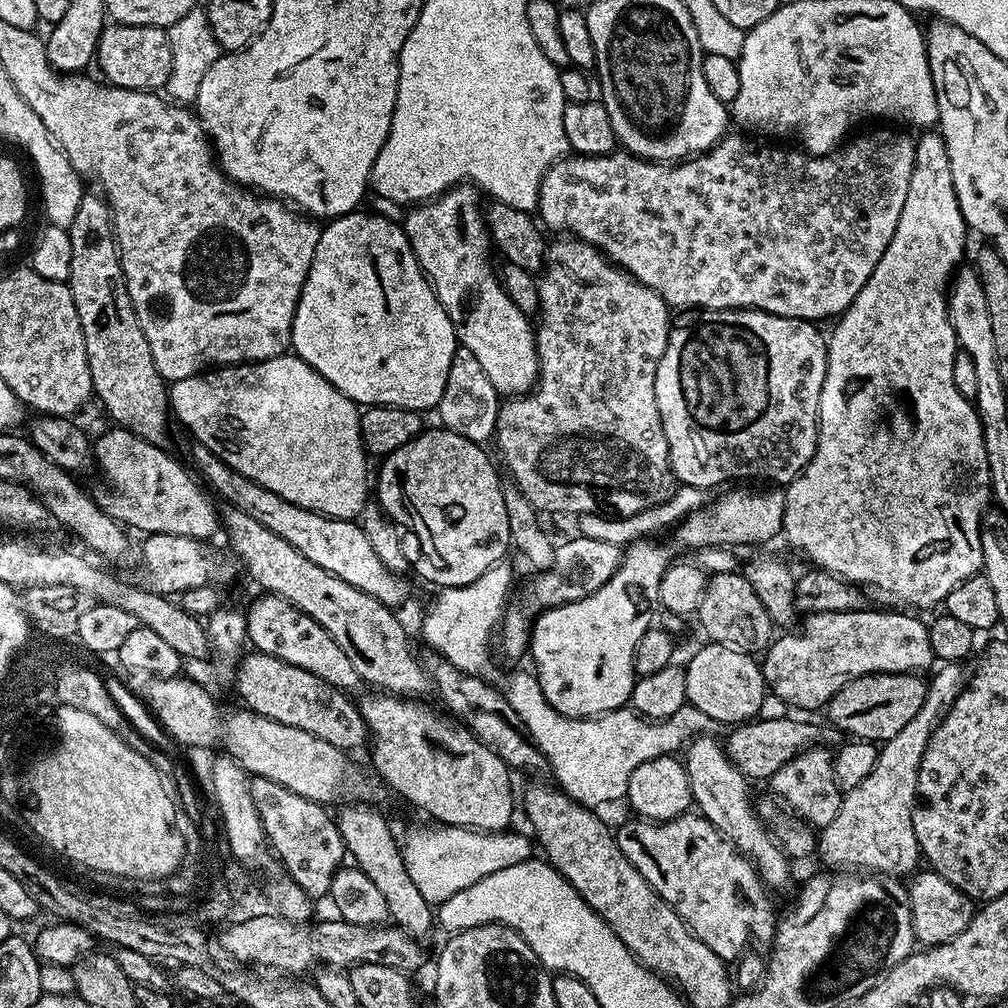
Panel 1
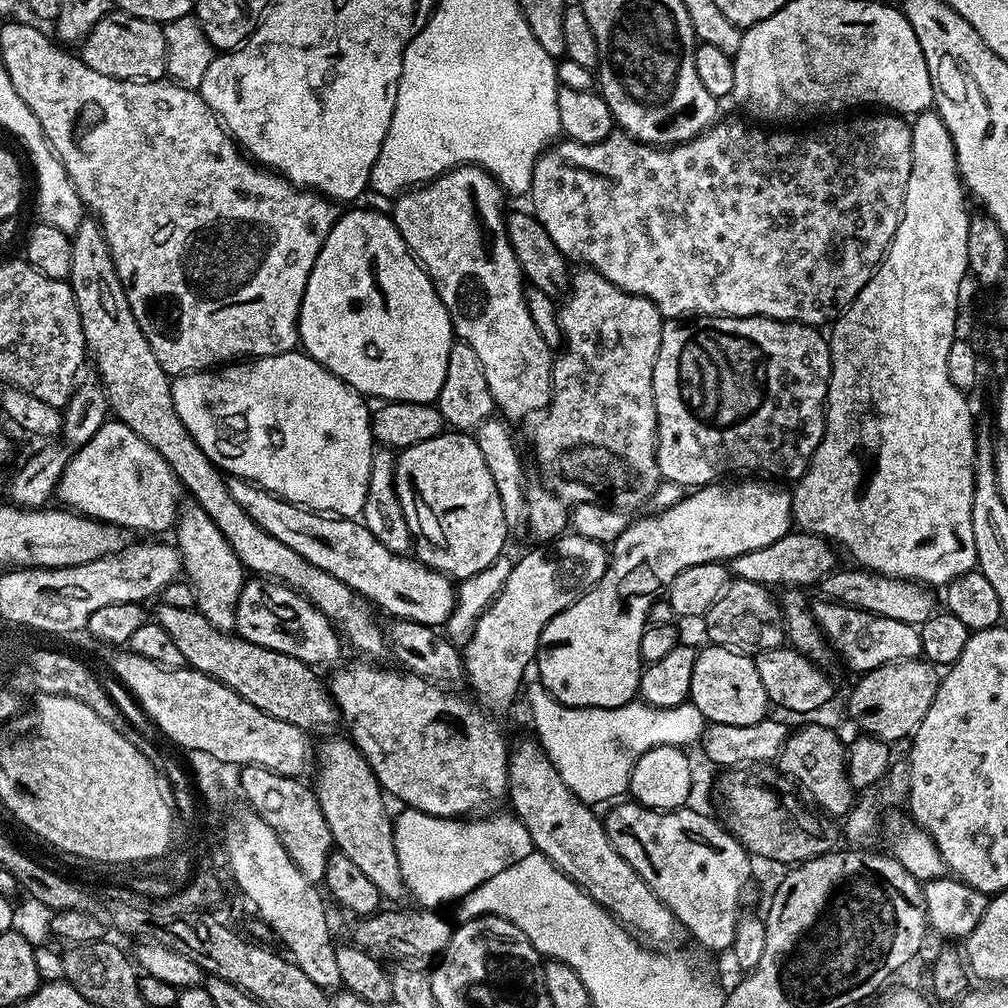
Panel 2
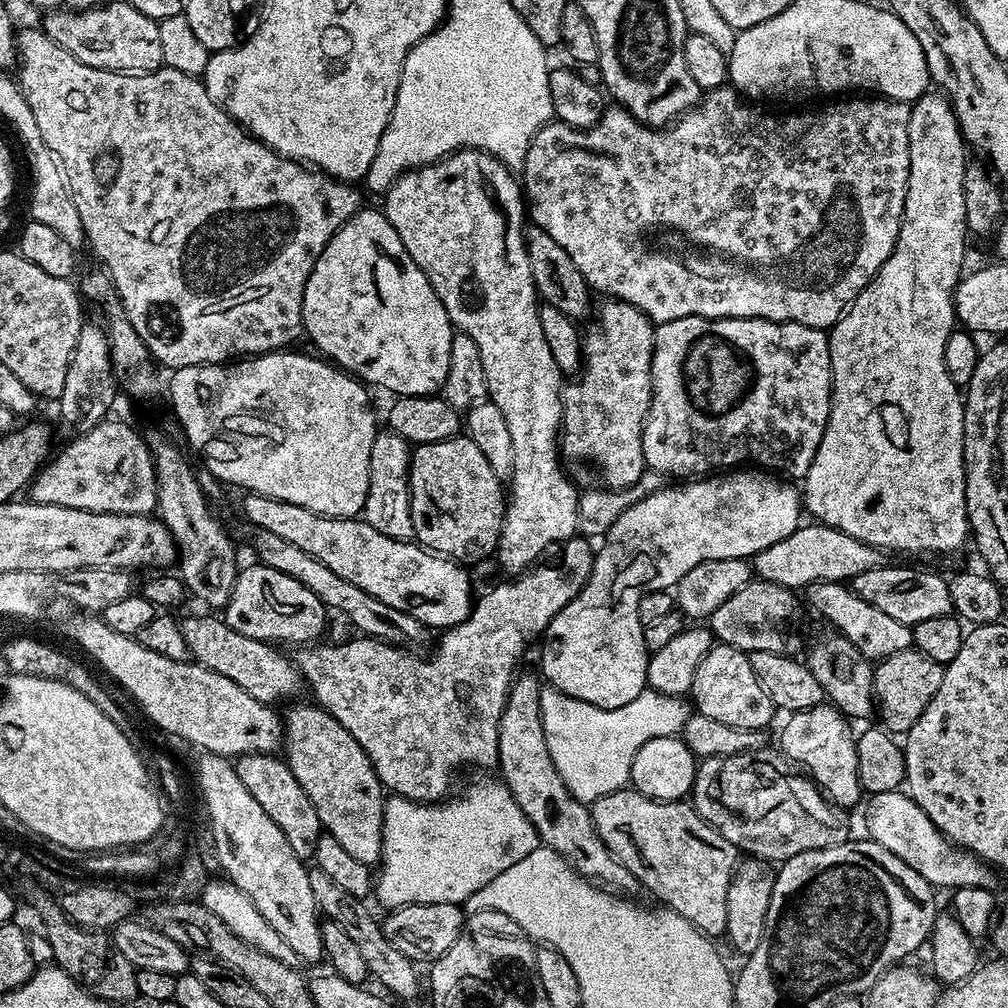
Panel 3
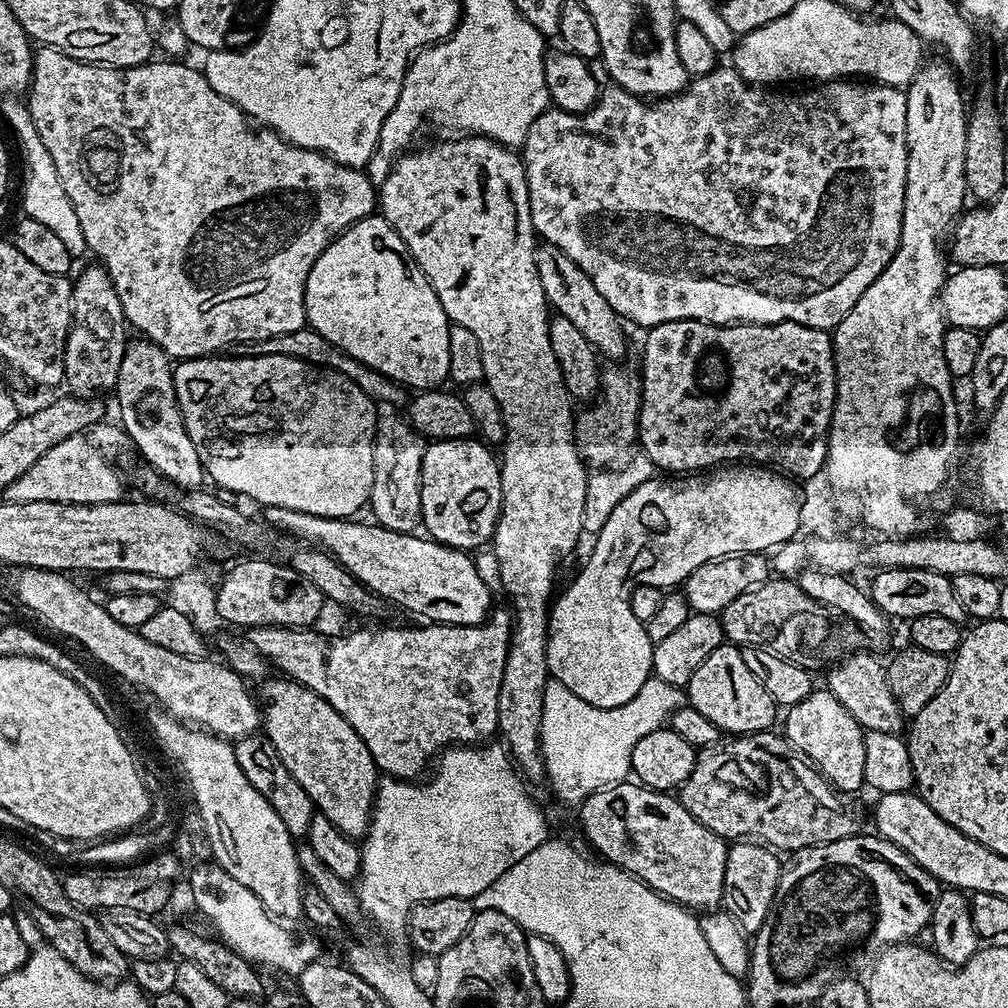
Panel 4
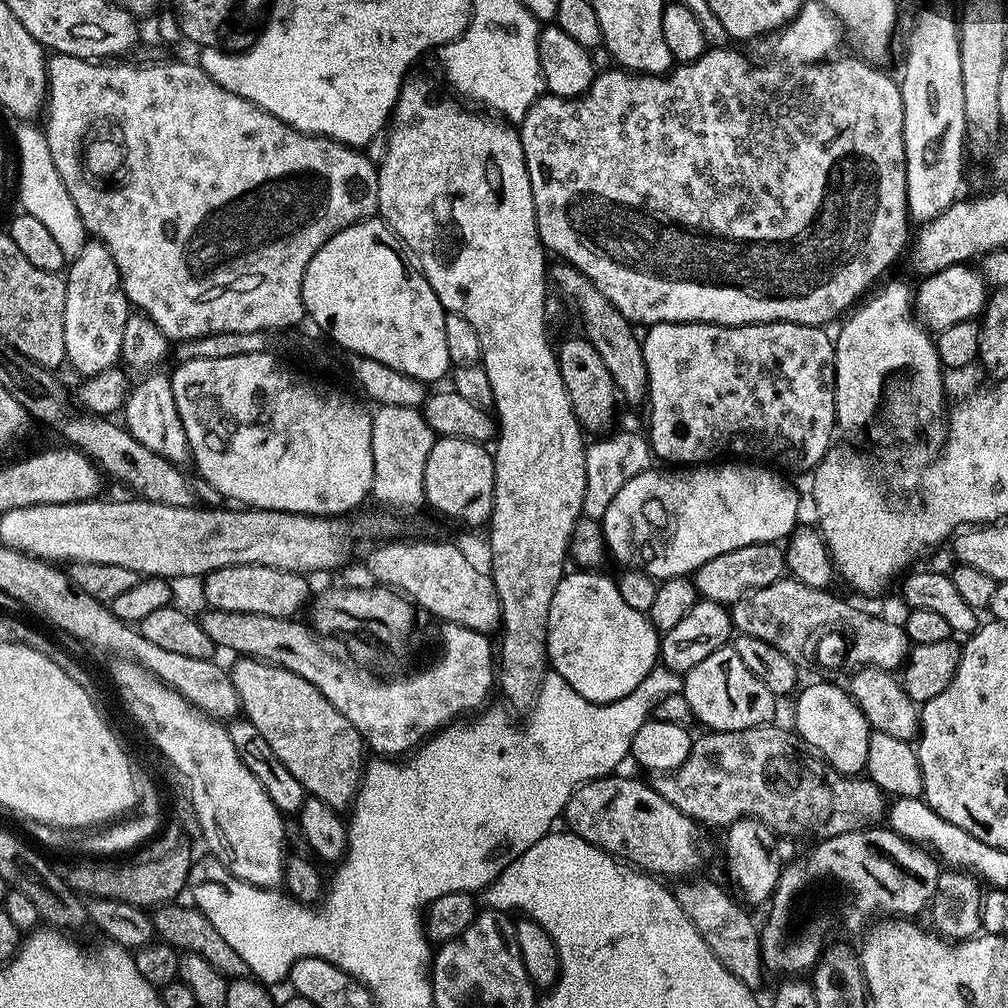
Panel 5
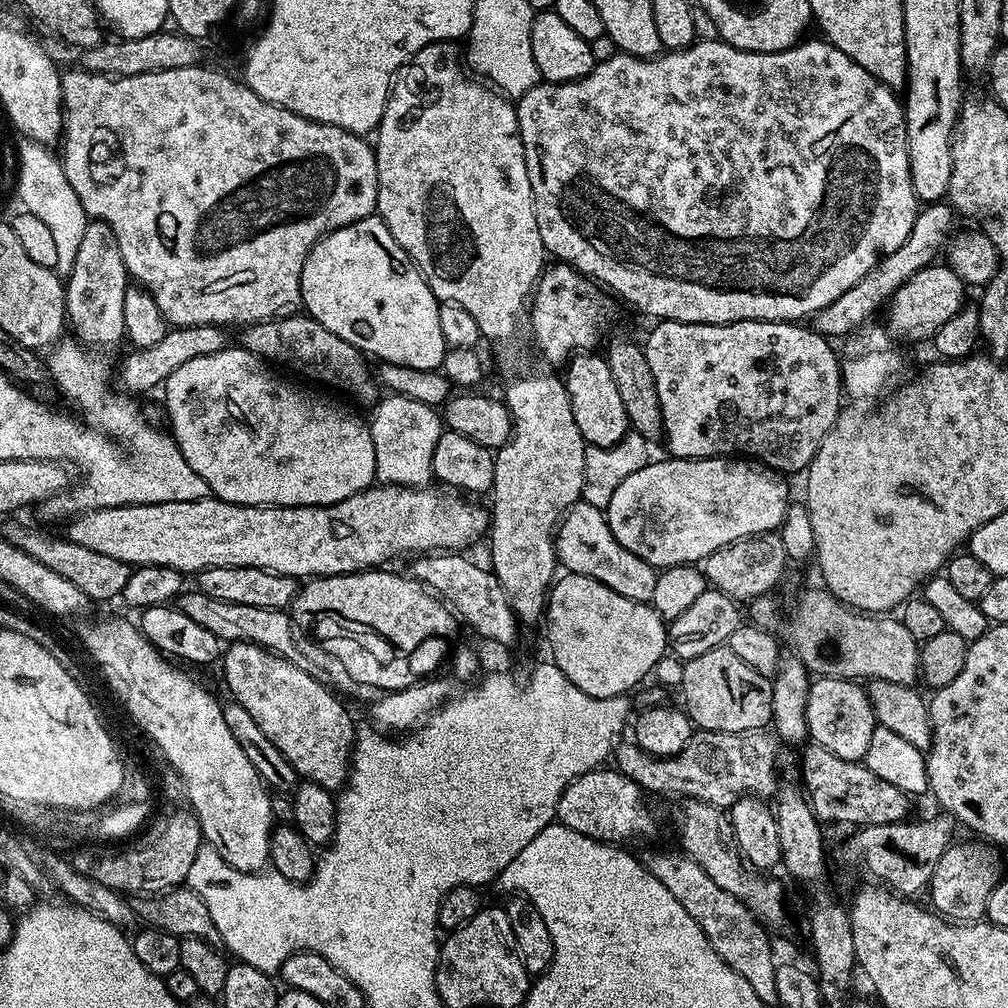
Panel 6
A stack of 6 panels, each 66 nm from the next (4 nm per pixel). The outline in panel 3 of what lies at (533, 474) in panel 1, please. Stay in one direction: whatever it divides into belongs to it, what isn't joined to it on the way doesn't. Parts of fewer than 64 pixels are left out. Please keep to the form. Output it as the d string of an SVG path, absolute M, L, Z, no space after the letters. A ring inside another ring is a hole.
M601 299L595 309L596 325L582 340L584 363L573 384L562 388L564 401L564 423L560 429L558 447L562 467L581 489L593 485L605 489L629 488L645 472L642 454L642 432L644 419L652 401L652 351L654 350L654 325L642 310L621 300Z

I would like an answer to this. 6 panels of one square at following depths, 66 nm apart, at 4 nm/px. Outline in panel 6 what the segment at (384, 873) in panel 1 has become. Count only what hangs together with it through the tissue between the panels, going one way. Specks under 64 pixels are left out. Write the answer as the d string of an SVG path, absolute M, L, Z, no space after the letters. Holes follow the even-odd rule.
M229 643L222 652L222 665L224 664L224 684L228 687L228 692L235 703L242 706L242 710L246 710L254 718L254 722L258 722L259 728L262 729L262 734L266 734L266 738L270 738L270 742L274 742L274 746L278 746L278 750L282 750L282 754L286 758L286 762L290 762L290 766L296 771L297 777L301 781L317 784L329 790L343 789L350 771L352 762L352 754L354 751L354 731L352 732L352 716L344 709L344 704L338 697L332 696L332 692L320 680L315 680L310 673L307 672L307 667L295 664L292 660L282 658L278 654L274 654L270 650L266 650L257 644L234 644Z

